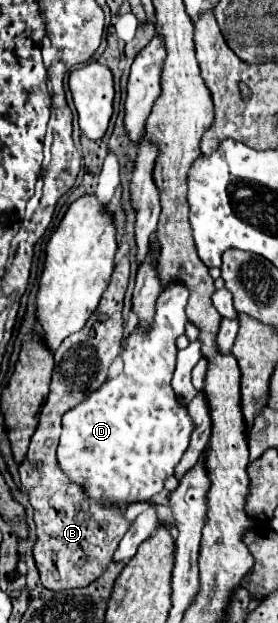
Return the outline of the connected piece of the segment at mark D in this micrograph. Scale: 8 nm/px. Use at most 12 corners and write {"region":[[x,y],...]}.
{"region":[[162,287],[124,369],[62,415],[58,467],[150,501],[196,425],[170,385],[188,289]]}

